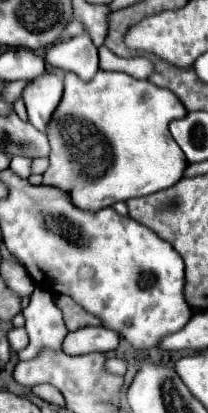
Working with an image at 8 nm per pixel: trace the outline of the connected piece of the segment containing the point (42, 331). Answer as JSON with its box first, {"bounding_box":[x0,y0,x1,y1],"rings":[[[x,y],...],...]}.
{"bounding_box":[18,288,68,360],"rings":[[[36,288],[32,292],[30,304],[22,310],[26,318],[26,330],[30,336],[28,348],[18,352],[20,360],[36,358],[44,348],[48,350],[62,350],[62,342],[68,334],[60,308],[54,304],[54,298],[48,290]]]}

